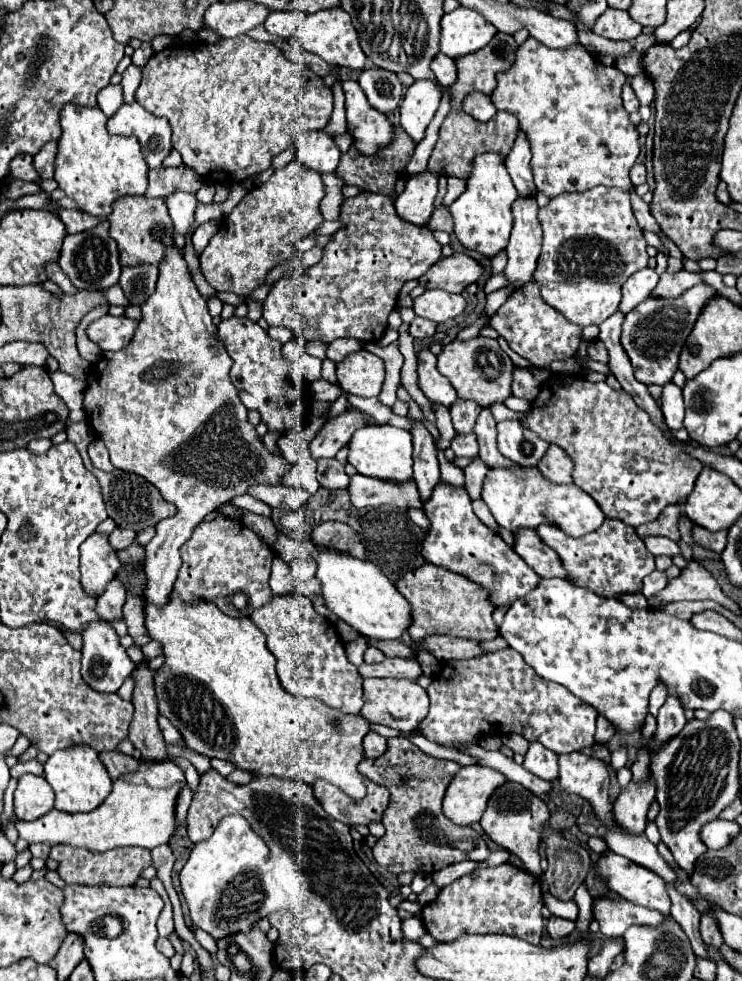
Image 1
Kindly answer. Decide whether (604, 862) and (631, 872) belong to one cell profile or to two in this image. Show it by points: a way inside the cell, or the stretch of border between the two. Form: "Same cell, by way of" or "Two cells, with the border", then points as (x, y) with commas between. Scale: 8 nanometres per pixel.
Same cell, by way of (618, 870)

